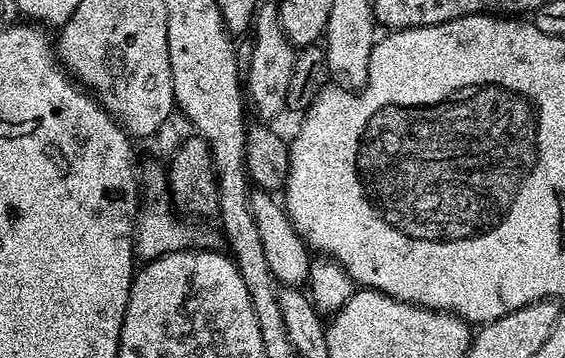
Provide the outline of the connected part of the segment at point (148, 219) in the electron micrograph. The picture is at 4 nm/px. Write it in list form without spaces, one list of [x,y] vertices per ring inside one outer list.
[[[151,164],[141,172],[141,207],[137,212],[135,222],[135,255],[140,261],[150,262],[158,256],[164,256],[170,252],[182,252],[184,250],[215,250],[220,247],[221,236],[218,231],[210,232],[202,228],[202,223],[188,222],[177,215],[173,207],[171,193],[167,187],[167,173],[162,167]]]

